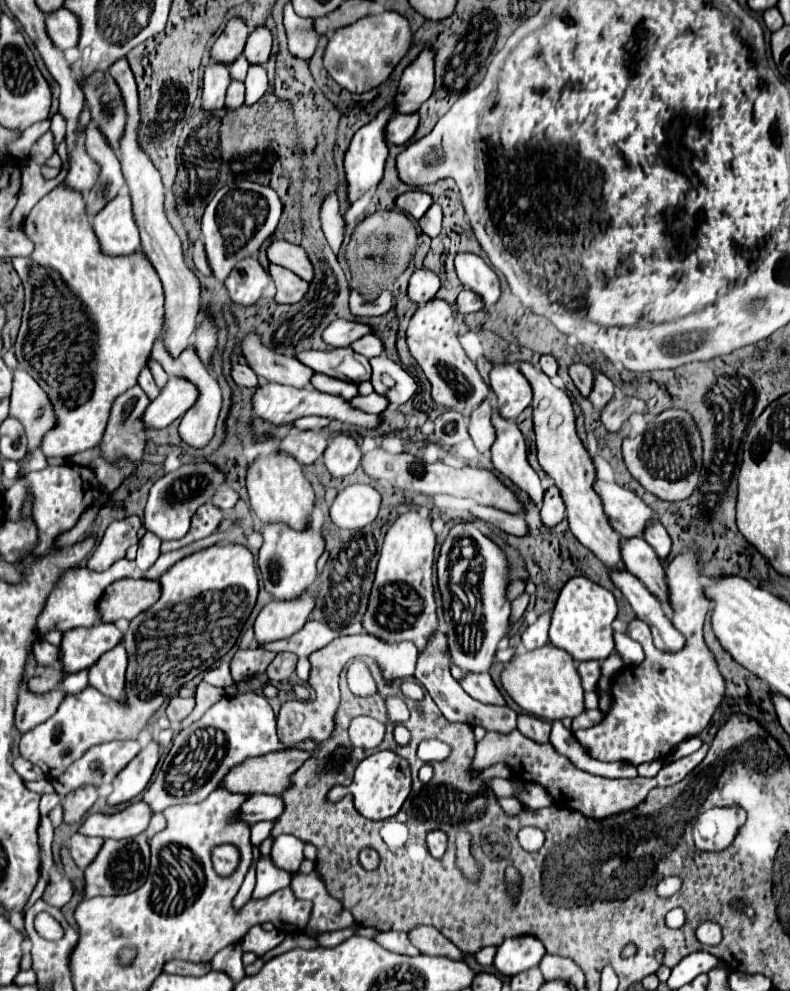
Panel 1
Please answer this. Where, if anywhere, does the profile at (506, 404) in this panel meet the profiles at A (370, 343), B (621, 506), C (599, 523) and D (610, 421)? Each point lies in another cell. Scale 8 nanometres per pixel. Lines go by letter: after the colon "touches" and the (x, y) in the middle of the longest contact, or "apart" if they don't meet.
A: apart
B: apart
C: touches (526, 380)
D: apart

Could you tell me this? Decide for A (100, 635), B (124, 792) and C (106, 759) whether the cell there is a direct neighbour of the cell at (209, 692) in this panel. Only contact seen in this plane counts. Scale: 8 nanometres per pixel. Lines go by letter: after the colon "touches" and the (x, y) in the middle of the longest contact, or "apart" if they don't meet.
A: apart
B: apart
C: apart

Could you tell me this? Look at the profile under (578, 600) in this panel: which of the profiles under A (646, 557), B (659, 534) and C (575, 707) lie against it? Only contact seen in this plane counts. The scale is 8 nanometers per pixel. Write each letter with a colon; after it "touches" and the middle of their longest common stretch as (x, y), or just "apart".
A: apart
B: apart
C: touches (564, 650)

